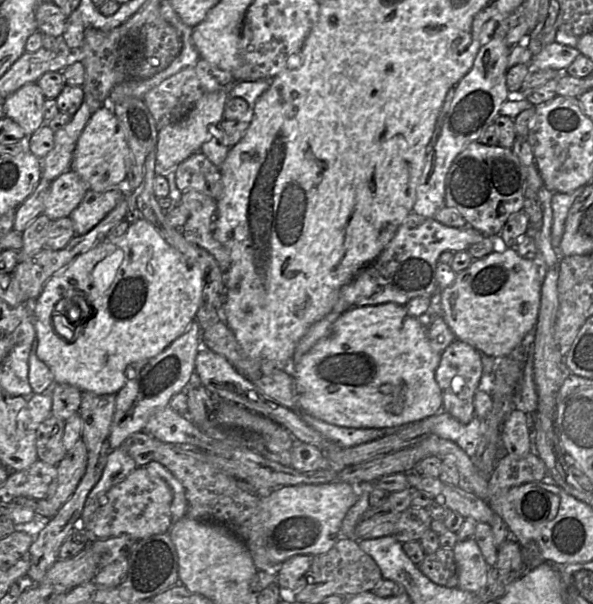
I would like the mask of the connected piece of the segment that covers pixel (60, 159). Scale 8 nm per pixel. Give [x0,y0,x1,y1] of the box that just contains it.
[41,101,92,182]

